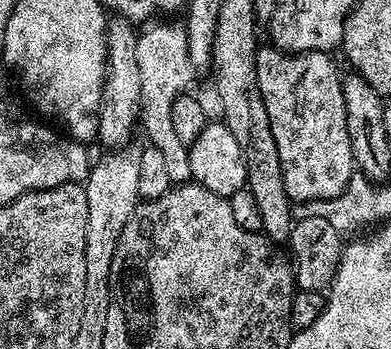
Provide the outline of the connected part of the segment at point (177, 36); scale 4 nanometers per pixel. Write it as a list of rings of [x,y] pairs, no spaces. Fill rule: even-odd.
[[[154,19],[139,32],[136,43],[136,60],[140,62],[140,99],[142,100],[142,112],[140,114],[140,129],[146,132],[146,141],[156,146],[166,160],[168,179],[172,183],[186,183],[190,176],[190,150],[180,143],[179,137],[172,124],[172,103],[181,93],[191,88],[190,80],[196,77],[196,70],[192,67],[192,59],[188,57],[188,39],[186,38],[186,26],[174,22],[174,19]]]

